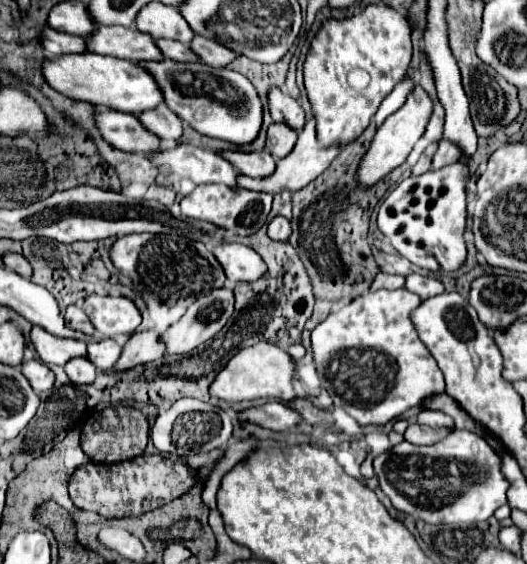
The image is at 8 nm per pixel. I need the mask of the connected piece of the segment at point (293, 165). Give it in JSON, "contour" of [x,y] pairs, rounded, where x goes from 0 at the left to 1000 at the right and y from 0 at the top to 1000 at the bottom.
{"contour":[[[586,213],[575,230],[567,234],[567,248],[560,255],[560,262],[533,284],[526,284],[522,291],[522,305],[514,312],[503,312],[503,316],[476,316],[476,312],[465,312],[465,309],[454,309],[450,312],[450,330],[454,333],[469,333],[469,337],[484,337],[484,340],[537,340],[537,337],[548,337],[548,340],[560,340],[575,330],[583,330],[590,319],[598,319],[598,312],[605,312],[609,305],[617,305],[628,291],[628,284],[643,273],[643,259],[632,259],[632,262],[605,262],[602,255],[602,245],[598,245],[598,213]]]}

